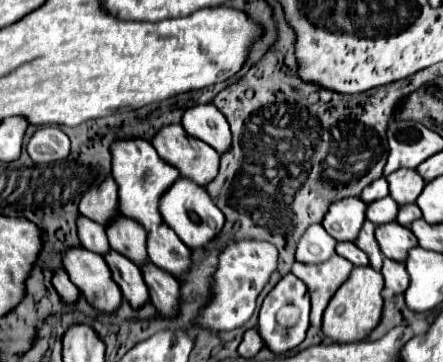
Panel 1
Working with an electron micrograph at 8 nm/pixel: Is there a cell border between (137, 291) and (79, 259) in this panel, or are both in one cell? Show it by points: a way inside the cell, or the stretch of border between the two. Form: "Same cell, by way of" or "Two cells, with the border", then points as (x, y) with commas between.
Two cells, with the border (104, 255), (105, 262), (107, 262), (109, 268), (111, 269), (113, 280), (119, 285), (119, 288), (121, 289), (124, 298)

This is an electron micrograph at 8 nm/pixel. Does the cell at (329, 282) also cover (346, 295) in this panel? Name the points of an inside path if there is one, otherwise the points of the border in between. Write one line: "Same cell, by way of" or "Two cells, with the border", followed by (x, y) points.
Two cells, with the border (322, 327), (323, 314), (331, 298), (341, 287), (341, 284), (347, 281), (354, 267)

